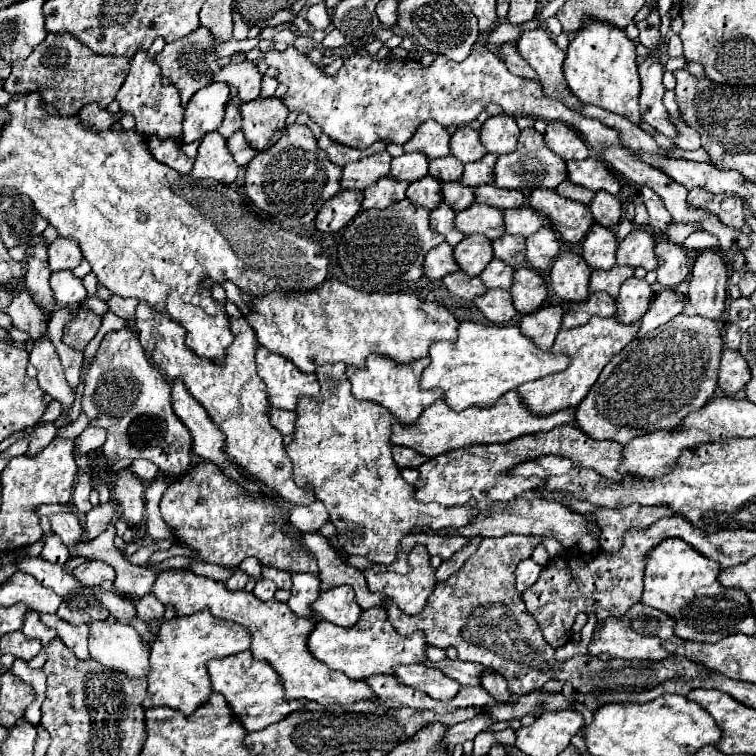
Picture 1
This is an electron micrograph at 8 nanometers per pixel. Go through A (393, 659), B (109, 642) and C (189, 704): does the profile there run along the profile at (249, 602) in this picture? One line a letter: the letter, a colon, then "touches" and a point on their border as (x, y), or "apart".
A: touches (326, 664)
B: apart
C: touches (223, 619)

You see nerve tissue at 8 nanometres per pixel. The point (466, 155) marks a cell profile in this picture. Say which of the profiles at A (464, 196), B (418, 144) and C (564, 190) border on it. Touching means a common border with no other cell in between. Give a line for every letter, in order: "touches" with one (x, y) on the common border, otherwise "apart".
A: apart
B: touches (449, 144)
C: apart

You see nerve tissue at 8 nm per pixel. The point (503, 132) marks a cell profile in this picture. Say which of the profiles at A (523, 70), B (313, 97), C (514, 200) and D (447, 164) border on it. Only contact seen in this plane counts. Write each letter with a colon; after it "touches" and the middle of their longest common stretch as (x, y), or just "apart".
A: apart
B: touches (508, 113)
C: apart
D: apart

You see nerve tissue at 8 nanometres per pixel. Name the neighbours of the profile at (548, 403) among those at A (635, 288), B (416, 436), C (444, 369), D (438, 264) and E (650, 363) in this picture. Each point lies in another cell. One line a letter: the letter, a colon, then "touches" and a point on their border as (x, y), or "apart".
A: touches (623, 322)
B: touches (537, 414)
C: touches (549, 374)
D: apart
E: touches (602, 369)

